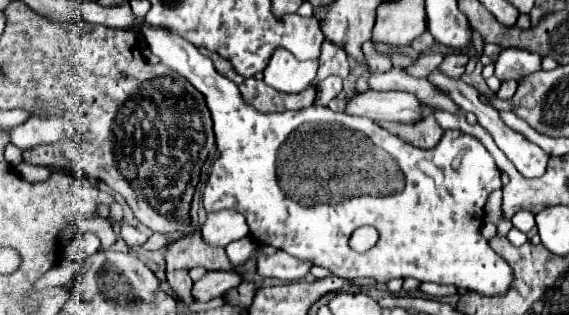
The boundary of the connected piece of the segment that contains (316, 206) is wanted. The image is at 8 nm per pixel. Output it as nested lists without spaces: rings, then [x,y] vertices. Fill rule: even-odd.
[[[137,18],[137,24],[141,26],[141,32],[143,32],[151,52],[161,58],[161,64],[169,66],[171,70],[177,70],[179,74],[185,74],[185,78],[189,78],[189,82],[193,82],[193,86],[197,90],[201,90],[201,94],[205,94],[207,106],[211,110],[213,128],[215,128],[215,136],[217,136],[219,158],[213,162],[211,176],[209,176],[207,188],[203,192],[203,206],[205,206],[207,212],[237,210],[247,218],[251,238],[257,244],[275,246],[277,250],[283,250],[283,252],[287,252],[287,254],[291,254],[291,256],[295,256],[299,260],[307,260],[307,262],[311,262],[315,266],[323,266],[323,268],[327,268],[329,272],[333,272],[333,274],[337,274],[341,278],[375,278],[381,284],[387,284],[391,278],[415,278],[419,282],[453,284],[457,288],[467,288],[467,290],[479,292],[481,296],[505,294],[505,290],[509,290],[509,282],[513,280],[513,272],[509,270],[509,264],[501,256],[497,256],[491,250],[489,242],[479,234],[479,228],[481,228],[481,222],[483,222],[483,206],[487,202],[487,196],[493,190],[501,188],[501,172],[499,172],[493,156],[485,150],[485,146],[481,146],[481,142],[477,142],[477,138],[473,138],[473,136],[469,136],[469,134],[465,134],[461,130],[445,130],[443,138],[439,140],[439,144],[433,150],[417,150],[415,146],[409,146],[399,136],[387,132],[385,128],[377,126],[369,118],[353,118],[353,116],[343,114],[343,112],[331,112],[329,108],[323,108],[323,106],[309,106],[305,110],[293,110],[293,112],[285,112],[285,114],[261,114],[259,110],[253,110],[249,104],[245,104],[237,84],[231,82],[225,76],[221,76],[213,68],[213,62],[207,56],[203,56],[191,42],[187,42],[179,34],[173,34],[167,28],[151,26],[143,18]],[[359,226],[375,226],[377,232],[379,232],[377,244],[365,254],[353,252],[349,248],[349,244],[347,244],[351,232],[355,228],[359,228]]]

